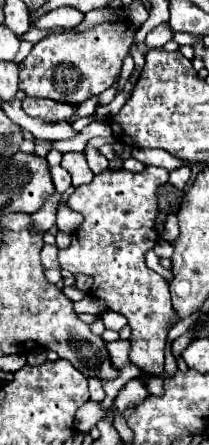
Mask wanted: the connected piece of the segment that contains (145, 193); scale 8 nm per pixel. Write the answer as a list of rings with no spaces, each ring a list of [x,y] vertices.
[[[146,167],[144,173],[106,169],[66,199],[68,207],[84,215],[84,223],[72,233],[70,247],[58,253],[60,267],[70,273],[92,277],[90,293],[104,301],[110,311],[122,313],[132,327],[130,359],[148,373],[162,375],[164,343],[168,323],[174,319],[168,281],[144,263],[144,253],[158,241],[154,219],[158,211],[158,189],[166,185],[168,169]]]

